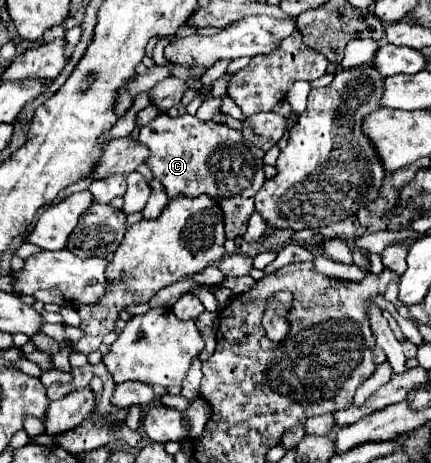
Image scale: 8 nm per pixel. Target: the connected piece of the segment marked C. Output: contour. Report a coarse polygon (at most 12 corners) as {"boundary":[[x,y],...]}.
{"boundary":[[188,113],[140,129],[168,199],[210,195],[246,233],[266,177],[240,131]]}

